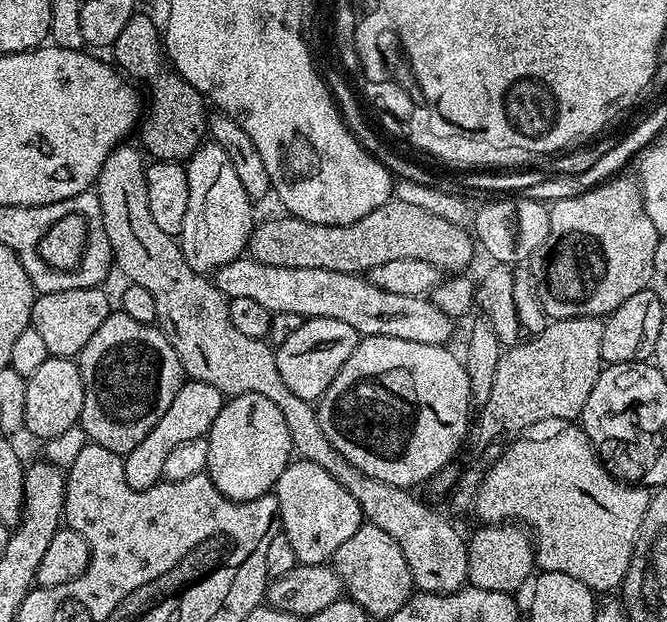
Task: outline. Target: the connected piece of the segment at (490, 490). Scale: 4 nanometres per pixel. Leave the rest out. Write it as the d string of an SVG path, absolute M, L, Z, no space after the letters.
M583 427L561 428L564 428L561 432L544 436L541 440L520 438L512 442L517 444L510 445L483 473L476 489L474 513L485 525L515 522L529 529L536 528L534 547L536 568L540 572L570 574L570 578L578 578L578 582L592 589L593 593L608 594L611 588L619 589L624 583L630 558L636 549L642 518L648 509L650 492L613 478L601 464Z

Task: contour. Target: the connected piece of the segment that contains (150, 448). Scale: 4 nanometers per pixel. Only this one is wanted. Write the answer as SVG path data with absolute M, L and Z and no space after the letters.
M185 379L178 394L174 394L174 402L170 402L166 414L158 418L158 426L154 426L154 430L150 430L150 434L146 434L146 438L142 438L142 442L138 442L138 446L134 446L134 450L130 450L124 456L126 482L130 482L134 490L146 490L161 483L165 475L164 467L167 466L168 459L175 454L176 448L182 447L183 444L192 444L195 440L203 441L210 426L214 426L214 418L218 418L225 402L226 397L214 390L214 386Z

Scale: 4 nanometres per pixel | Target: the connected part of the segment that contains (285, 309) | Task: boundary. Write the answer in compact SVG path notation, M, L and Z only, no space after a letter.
M245 254L226 266L217 268L214 283L223 296L250 298L266 306L273 314L298 314L305 318L338 318L365 336L406 338L406 342L426 342L430 346L447 345L452 336L453 317L442 314L428 296L390 294L374 286L363 275L338 270L295 268L294 266L266 266Z

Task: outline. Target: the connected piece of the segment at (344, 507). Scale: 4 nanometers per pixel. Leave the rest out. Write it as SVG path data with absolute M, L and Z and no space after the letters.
M293 459L278 478L274 495L280 507L282 534L290 538L290 547L302 564L328 564L338 546L347 542L362 523L354 494L350 494L342 482L334 482L334 478L330 478L322 466L314 466L314 462Z

